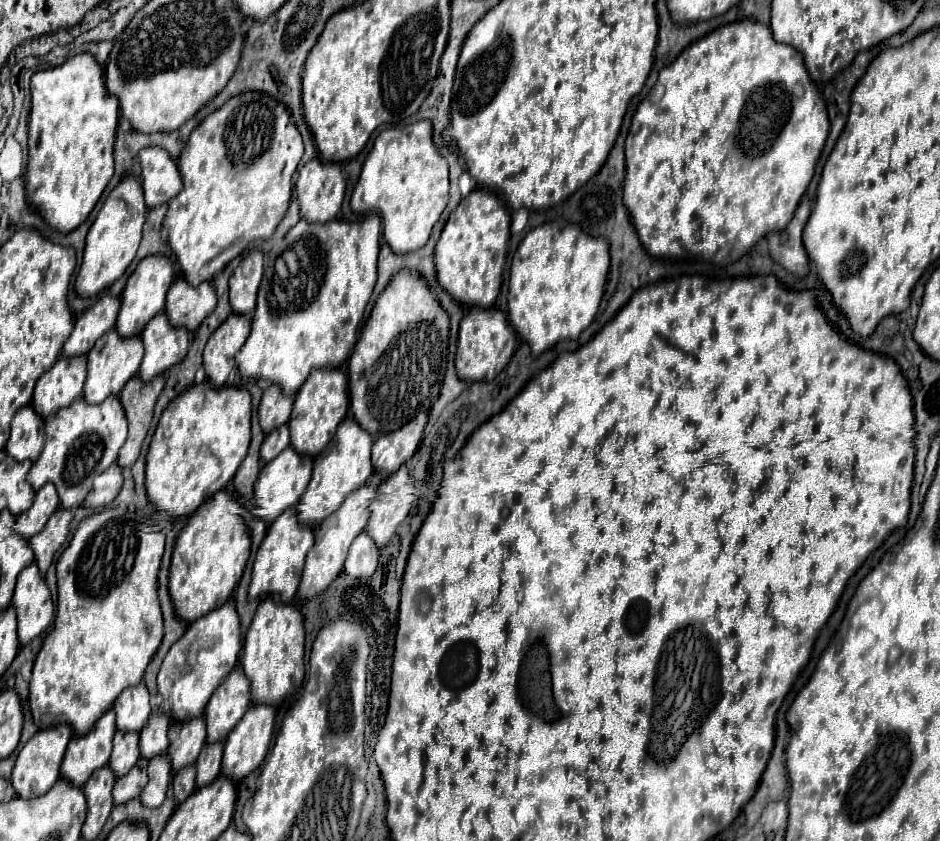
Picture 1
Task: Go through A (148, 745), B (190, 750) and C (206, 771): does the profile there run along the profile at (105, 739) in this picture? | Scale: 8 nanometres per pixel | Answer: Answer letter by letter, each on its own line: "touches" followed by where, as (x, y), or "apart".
A: apart
B: apart
C: apart

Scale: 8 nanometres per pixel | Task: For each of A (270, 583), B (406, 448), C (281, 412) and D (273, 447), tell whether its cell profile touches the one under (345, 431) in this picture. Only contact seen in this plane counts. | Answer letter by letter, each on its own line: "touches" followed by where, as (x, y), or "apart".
A: touches (298, 520)
B: touches (370, 456)
C: apart
D: apart

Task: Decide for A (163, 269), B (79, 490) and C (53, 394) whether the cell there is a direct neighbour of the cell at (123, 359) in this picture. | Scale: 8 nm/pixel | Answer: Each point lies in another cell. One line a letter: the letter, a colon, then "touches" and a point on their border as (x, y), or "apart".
A: touches (123, 337)
B: touches (100, 402)
C: touches (85, 377)

